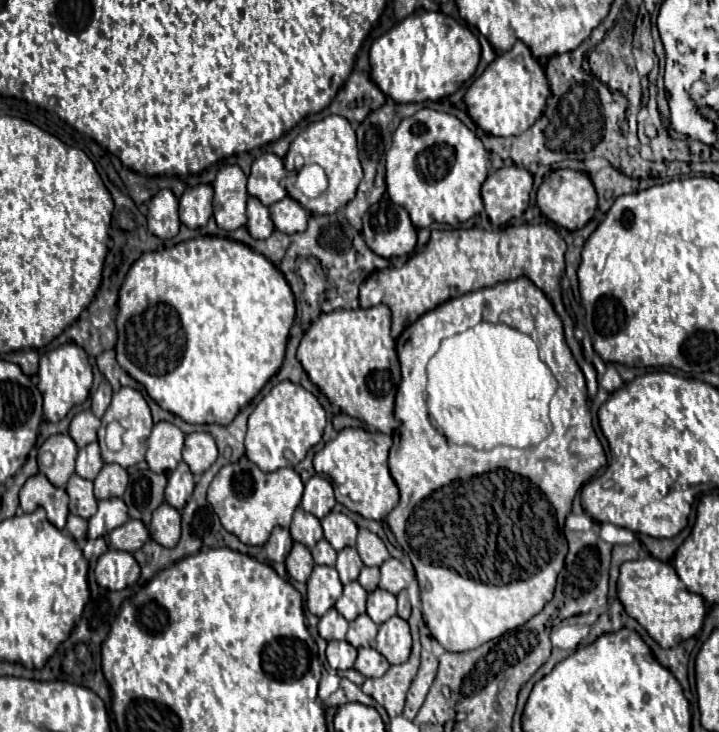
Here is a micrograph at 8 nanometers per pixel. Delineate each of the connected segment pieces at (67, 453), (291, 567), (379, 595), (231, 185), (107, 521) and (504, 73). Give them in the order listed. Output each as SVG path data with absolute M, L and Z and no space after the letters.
M52 435L37 450L39 472L48 477L54 487L66 487L66 481L74 473L78 447L70 435Z
M294 543L290 555L286 557L286 571L292 579L296 581L308 581L310 573L314 567L314 559L310 555L310 551L304 545Z
M376 589L374 593L368 595L368 607L366 613L370 615L370 619L380 625L386 619L390 619L392 615L396 615L396 597L384 589Z
M224 165L214 187L214 219L220 229L236 231L246 225L246 175L238 165Z
M106 499L98 501L98 511L88 519L87 536L90 539L98 539L108 535L112 529L128 521L128 509L122 499Z
M516 41L510 51L498 55L470 85L464 103L468 115L482 131L496 137L512 137L522 135L528 127L534 125L534 121L544 111L548 95L550 87L544 69L534 61L530 49L522 41Z

